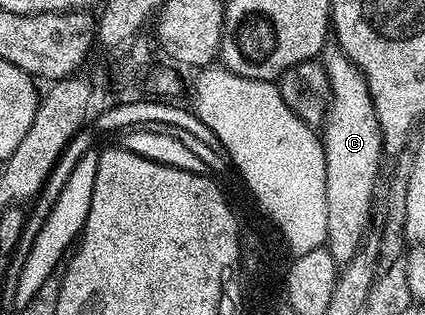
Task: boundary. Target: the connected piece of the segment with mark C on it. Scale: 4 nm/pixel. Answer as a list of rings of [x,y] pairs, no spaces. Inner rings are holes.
[[[338,50],[329,52],[326,53],[327,60],[322,61],[331,87],[331,103],[327,105],[327,114],[321,125],[329,206],[329,230],[325,247],[333,254],[336,265],[342,266],[348,264],[365,243],[367,227],[371,224],[375,183],[379,180],[379,163],[385,160],[385,153],[383,135],[367,89],[367,79],[348,56]]]

